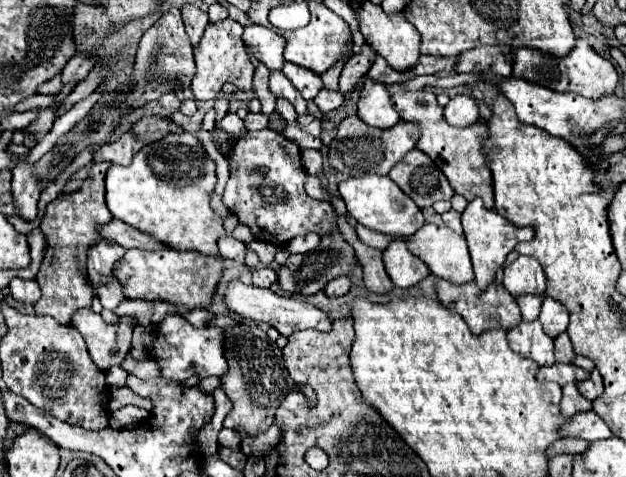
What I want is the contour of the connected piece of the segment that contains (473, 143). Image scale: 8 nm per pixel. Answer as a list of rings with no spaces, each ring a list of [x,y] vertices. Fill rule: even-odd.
[[[397,91],[391,95],[391,101],[403,121],[419,125],[421,135],[419,135],[415,147],[419,151],[427,153],[427,157],[431,157],[433,163],[437,163],[437,167],[449,179],[449,185],[453,187],[453,191],[463,195],[467,201],[481,197],[485,207],[491,209],[493,207],[493,179],[491,179],[489,167],[485,163],[485,153],[481,149],[481,141],[485,141],[485,123],[477,121],[463,129],[451,127],[445,121],[443,109],[439,107],[433,91],[415,91],[415,93]]]

